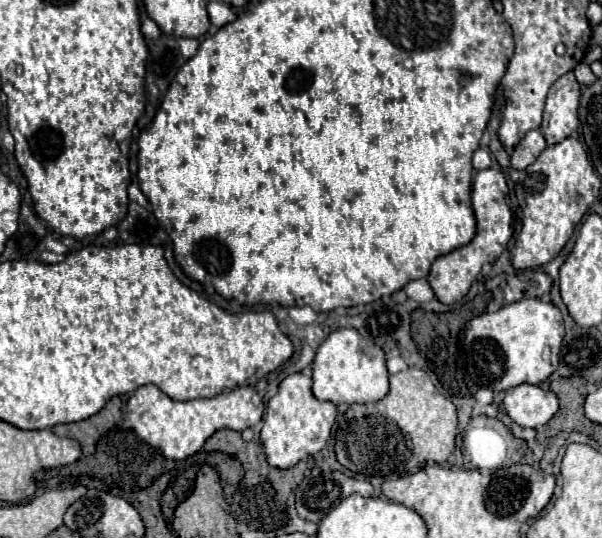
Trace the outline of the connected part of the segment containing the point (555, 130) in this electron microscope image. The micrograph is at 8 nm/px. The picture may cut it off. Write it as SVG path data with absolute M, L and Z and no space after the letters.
M567 72L551 86L545 102L541 132L549 146L565 140L577 130L577 108L579 82L575 80L573 72Z

